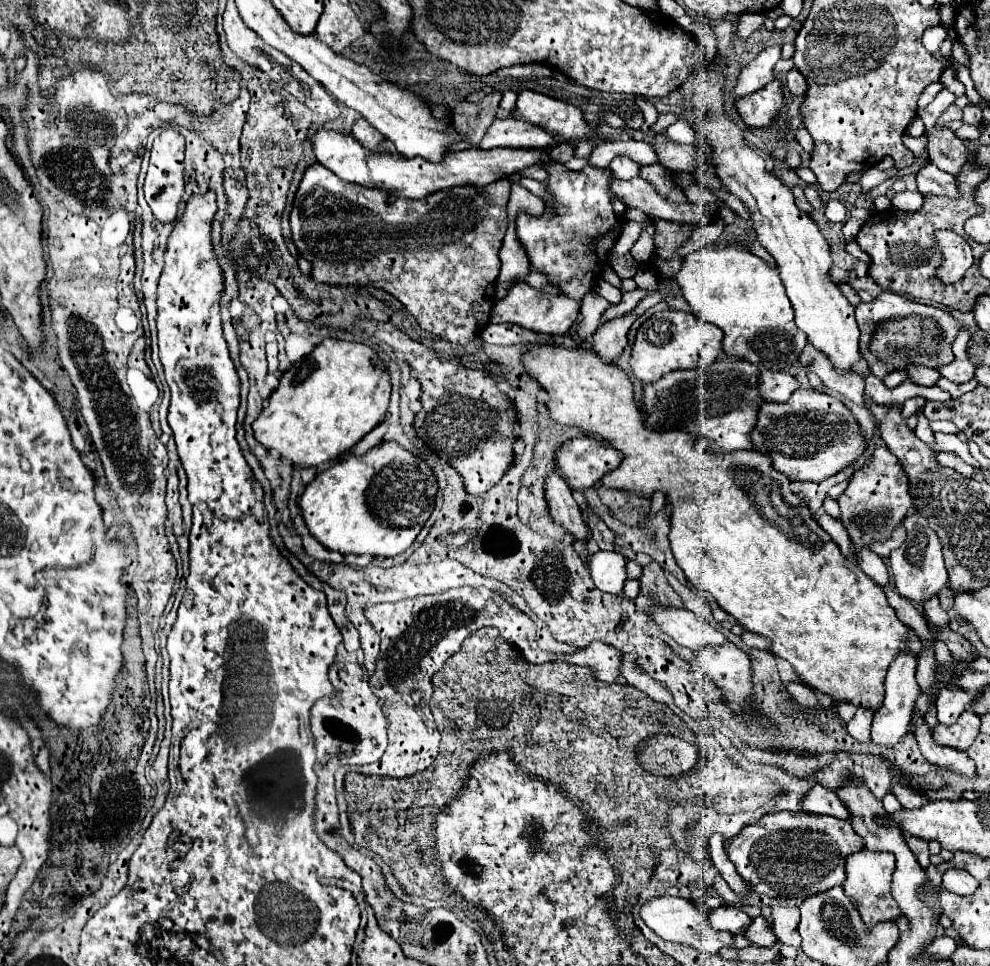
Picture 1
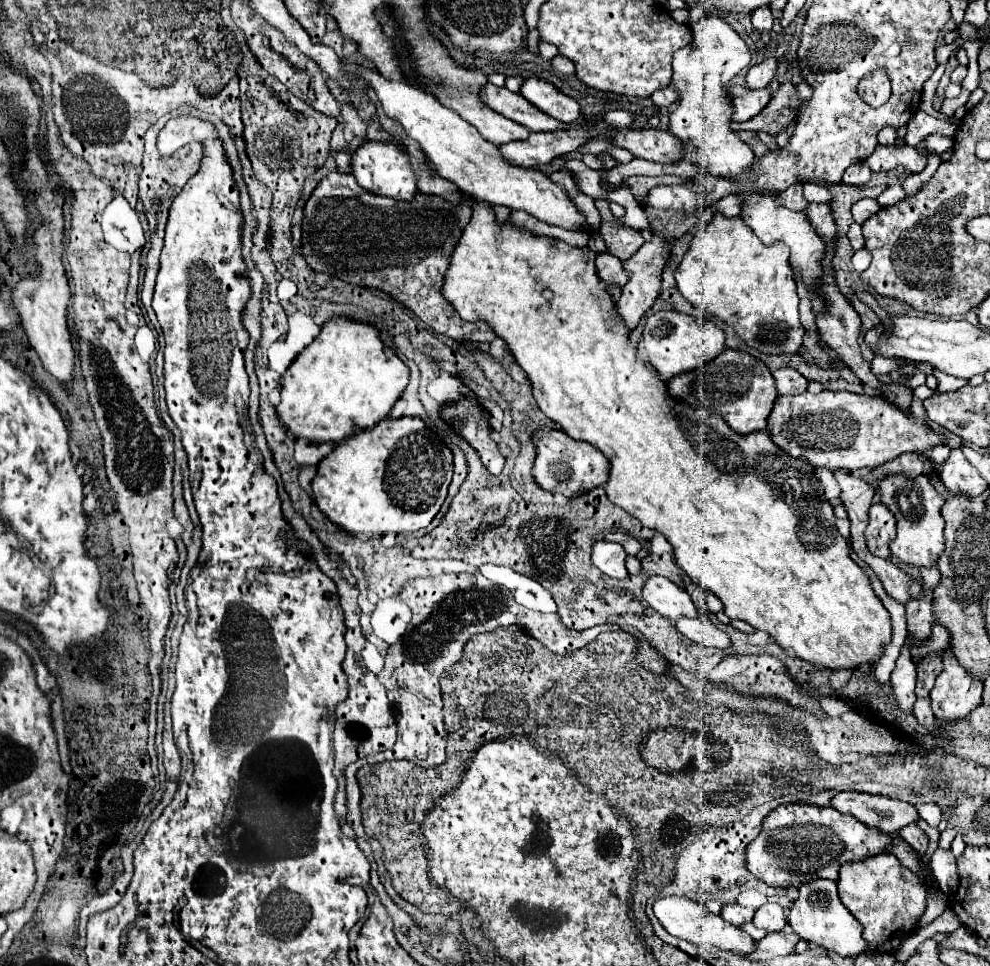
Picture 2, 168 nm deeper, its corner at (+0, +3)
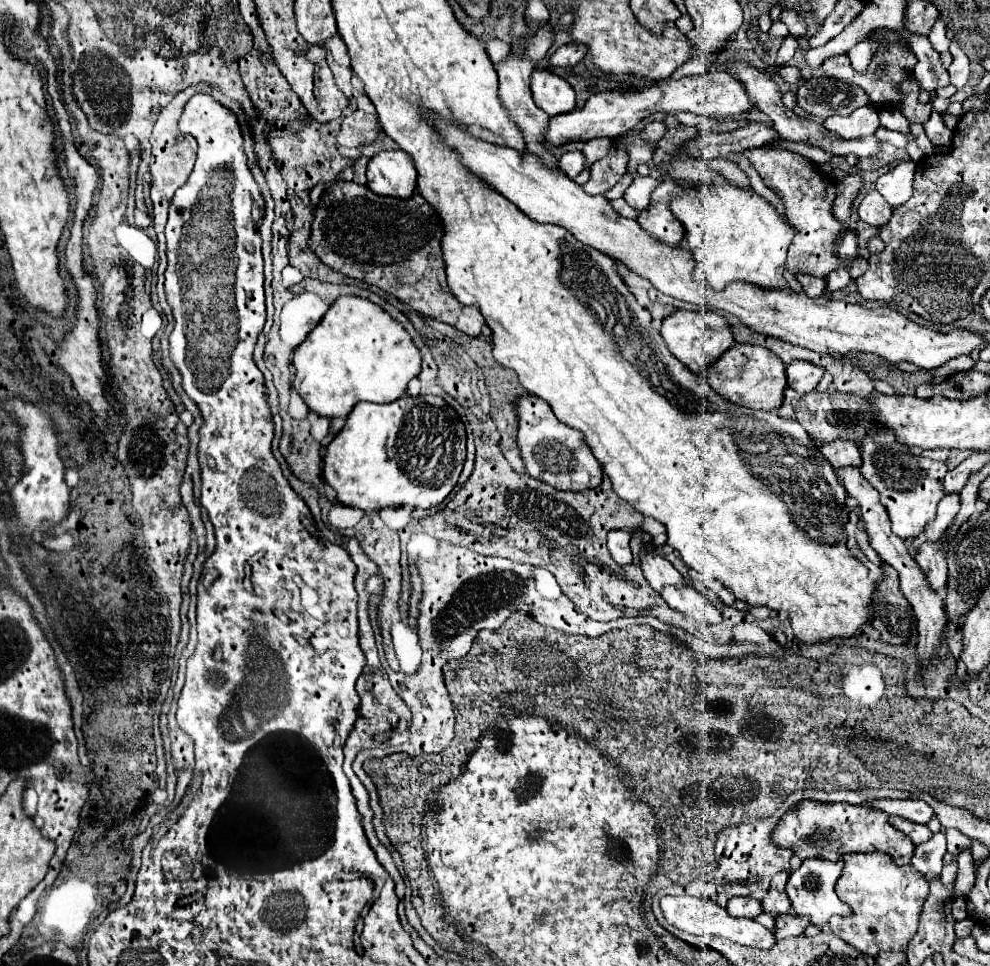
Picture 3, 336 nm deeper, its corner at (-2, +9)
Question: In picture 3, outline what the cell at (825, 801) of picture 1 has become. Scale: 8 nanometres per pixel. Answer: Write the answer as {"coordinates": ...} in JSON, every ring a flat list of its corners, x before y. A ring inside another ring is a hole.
{"coordinates":[[877,799,871,801,871,807,885,811,887,815,897,815,913,823,927,823,933,817,933,809,925,801,899,801,899,799]]}

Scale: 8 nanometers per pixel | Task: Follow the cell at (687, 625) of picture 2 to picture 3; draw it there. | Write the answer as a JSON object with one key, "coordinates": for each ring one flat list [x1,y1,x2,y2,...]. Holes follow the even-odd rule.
{"coordinates":[[687,585,683,589,665,587,661,597,667,601,667,605,671,609,681,611,683,615,687,615,687,617,691,617,691,619,695,619,699,623,715,625,715,623,721,621,719,609,715,609,693,585]]}

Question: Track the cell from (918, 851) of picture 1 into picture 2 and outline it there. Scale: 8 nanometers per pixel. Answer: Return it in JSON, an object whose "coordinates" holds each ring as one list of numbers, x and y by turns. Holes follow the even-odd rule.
{"coordinates":[[907,825,907,827,899,829,897,835,899,835,899,837,901,837,913,851,917,851,917,853,925,853,929,839,927,839,925,831,919,829,917,825]]}

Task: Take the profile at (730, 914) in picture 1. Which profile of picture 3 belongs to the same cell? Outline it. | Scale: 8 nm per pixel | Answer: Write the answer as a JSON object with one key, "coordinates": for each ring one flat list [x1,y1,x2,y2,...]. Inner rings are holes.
{"coordinates":[[731,897,727,903,727,909,729,909,729,915,733,917,749,917,749,919,755,919,759,913,763,913,761,903,751,897]]}

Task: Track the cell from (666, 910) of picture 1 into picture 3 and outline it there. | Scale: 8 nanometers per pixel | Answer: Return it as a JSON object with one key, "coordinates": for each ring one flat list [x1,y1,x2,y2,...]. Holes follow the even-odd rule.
{"coordinates":[[663,897,661,901,661,911,663,917,667,919,669,925,693,933,693,935,717,935,717,937,725,937,733,943,739,945,747,945,747,947,757,947,757,949,769,949,775,945,775,937,771,931,767,931,763,925,759,925,753,919,745,919,745,917,731,917,723,907,719,907,717,903,713,903,711,899,701,899,701,897]]}

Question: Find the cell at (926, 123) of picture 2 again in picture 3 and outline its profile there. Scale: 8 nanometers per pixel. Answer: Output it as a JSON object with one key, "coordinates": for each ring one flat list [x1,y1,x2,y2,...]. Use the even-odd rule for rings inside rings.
{"coordinates":[[879,127,875,135,877,135,881,141,887,141,887,143,895,145,897,149,903,149,903,147,907,145,907,141,909,141,907,133,899,133,899,131,887,131,887,129,883,129,883,127]]}

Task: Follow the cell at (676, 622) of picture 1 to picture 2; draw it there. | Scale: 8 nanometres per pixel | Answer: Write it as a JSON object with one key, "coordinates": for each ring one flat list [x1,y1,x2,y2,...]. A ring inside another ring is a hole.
{"coordinates":[[651,575,643,587,643,599,663,617,677,621,681,615,699,615,691,595,661,575]]}

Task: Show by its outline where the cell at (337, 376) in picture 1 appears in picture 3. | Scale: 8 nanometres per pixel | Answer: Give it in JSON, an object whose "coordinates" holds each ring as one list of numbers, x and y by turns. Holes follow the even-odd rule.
{"coordinates":[[339,297,329,311,325,313,323,321,309,333,309,337,295,349,293,367,297,369,293,379,293,389,301,395,305,405,311,413,327,419,345,419,355,403,371,401,371,403,391,403,405,395,407,383,419,373,421,369,421,355,413,345,411,337,405,329,381,307,375,303,361,299,361,297]]}

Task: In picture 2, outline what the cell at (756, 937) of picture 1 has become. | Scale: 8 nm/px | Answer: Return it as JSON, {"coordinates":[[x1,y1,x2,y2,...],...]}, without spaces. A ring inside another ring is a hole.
{"coordinates":[[765,903,763,907,757,909,753,923,767,931,783,931,783,927,787,925,787,917,779,903]]}

